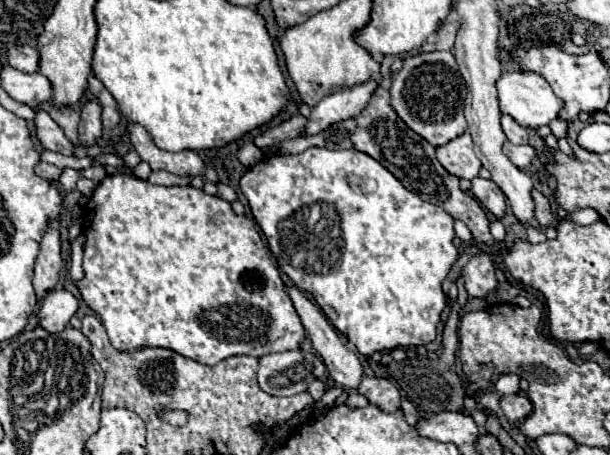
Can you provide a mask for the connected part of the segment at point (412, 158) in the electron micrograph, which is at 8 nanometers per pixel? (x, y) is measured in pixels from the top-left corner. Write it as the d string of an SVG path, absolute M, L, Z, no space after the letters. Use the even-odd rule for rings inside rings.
M377 88L369 100L369 104L353 118L347 118L343 122L331 124L327 130L323 130L319 136L301 136L295 140L287 140L279 146L279 152L283 154L297 154L307 150L309 146L321 146L327 150L359 150L381 162L395 178L401 180L401 184L411 190L413 194L421 194L423 200L433 202L441 208L445 208L455 220L461 220L467 224L467 228L473 234L473 240L477 244L485 246L499 246L497 240L489 232L489 220L485 210L479 206L479 202L463 192L459 188L459 178L451 176L435 158L435 148L429 146L419 134L411 132L405 122L401 122L395 114L395 110L389 104L389 92L385 88Z

